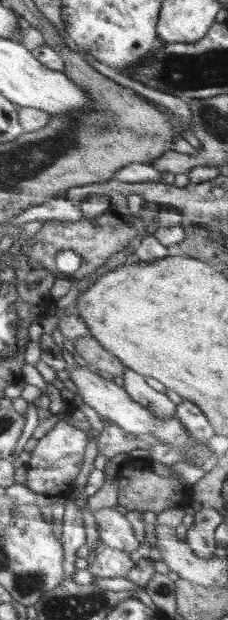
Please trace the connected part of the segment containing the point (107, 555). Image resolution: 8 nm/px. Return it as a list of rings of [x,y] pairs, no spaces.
[[[102,542],[98,543],[95,558],[87,566],[88,572],[94,577],[116,578],[124,577],[135,567],[128,552],[112,548]]]

